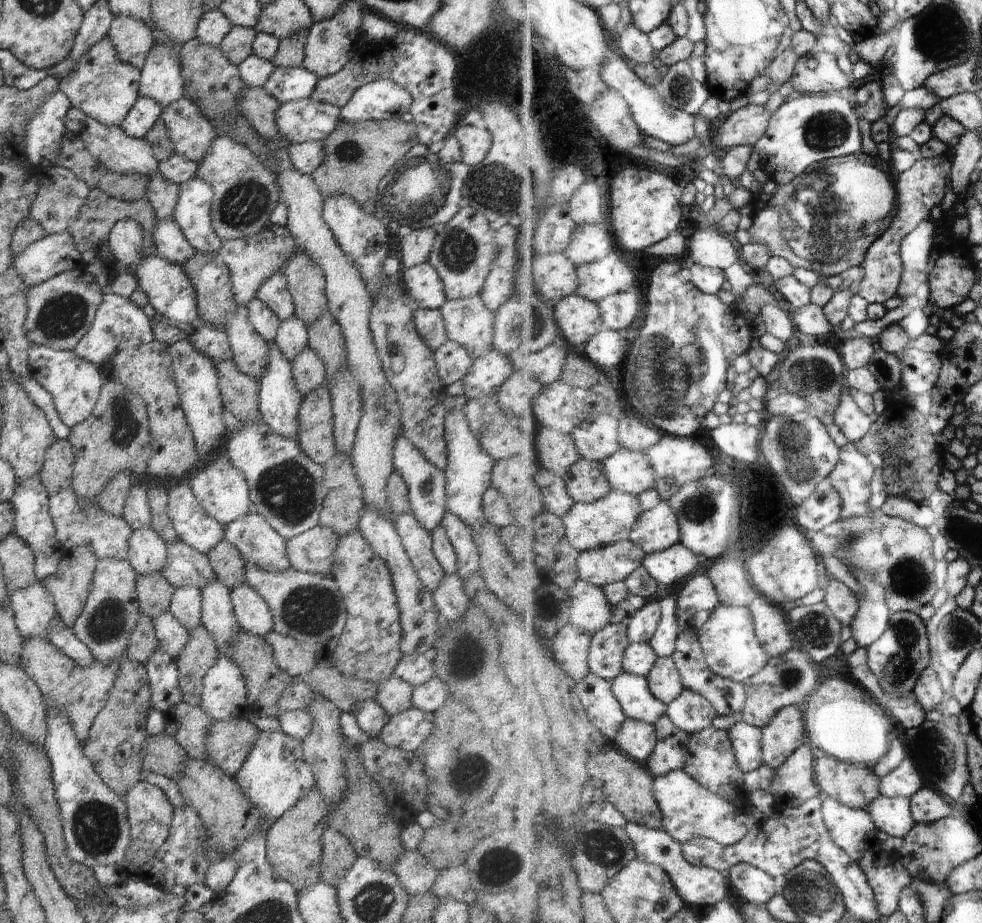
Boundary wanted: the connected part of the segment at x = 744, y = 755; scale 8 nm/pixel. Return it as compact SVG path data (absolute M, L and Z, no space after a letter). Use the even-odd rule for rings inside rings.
M742 720L732 728L731 737L736 756L745 773L767 764L764 756L764 729Z

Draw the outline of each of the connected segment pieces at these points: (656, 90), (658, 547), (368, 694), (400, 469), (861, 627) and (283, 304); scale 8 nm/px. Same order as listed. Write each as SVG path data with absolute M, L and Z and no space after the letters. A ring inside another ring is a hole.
M612 52L612 60L608 60L608 66L602 68L602 78L608 86L619 90L630 102L636 122L642 126L643 132L648 136L664 140L670 146L686 144L696 137L696 116L670 106L662 96L660 85L650 86L648 82L644 82L634 72L633 64L626 60L626 57L622 58L622 56L618 56L618 52Z
M666 500L655 508L644 511L636 522L631 540L640 545L648 555L662 552L681 542L680 516Z
M318 666L308 674L293 678L293 683L304 682L312 690L333 702L344 713L354 712L354 706L362 700L375 700L378 686L376 681L359 681L342 676L333 666Z
M402 432L396 434L396 442L392 448L393 471L400 474L400 478L406 483L409 492L409 502L414 518L430 532L440 526L444 514L447 512L446 504L446 479L444 471L432 466L425 458L404 438Z
M862 572L860 578L864 588L864 598L860 602L860 612L852 628L854 628L854 638L860 642L860 646L870 648L872 642L880 640L891 627L890 610L886 604L886 590L874 578L874 574Z
M281 272L266 278L266 282L256 292L256 297L271 308L281 321L290 320L295 315L294 302L288 292L287 278Z

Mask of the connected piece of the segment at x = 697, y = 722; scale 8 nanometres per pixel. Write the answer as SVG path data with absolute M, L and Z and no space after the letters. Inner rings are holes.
M686 689L669 704L668 715L678 728L693 735L712 727L719 712L709 697Z

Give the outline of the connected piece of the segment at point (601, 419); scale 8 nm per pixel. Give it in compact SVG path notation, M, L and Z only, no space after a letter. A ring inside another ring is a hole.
M597 415L586 420L572 434L578 443L581 456L596 462L605 462L618 452L623 444L620 438L621 418Z

